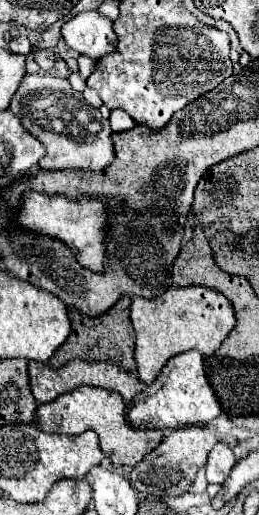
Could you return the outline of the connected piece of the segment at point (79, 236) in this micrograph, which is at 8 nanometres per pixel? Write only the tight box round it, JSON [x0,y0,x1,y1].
[19,192,105,272]

